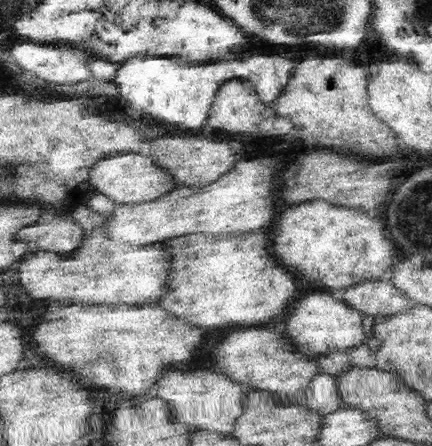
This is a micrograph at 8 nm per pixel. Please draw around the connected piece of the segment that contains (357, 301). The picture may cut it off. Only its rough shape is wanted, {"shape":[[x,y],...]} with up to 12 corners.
{"shape":[[390,280],[360,282],[338,294],[362,316],[410,310]]}

